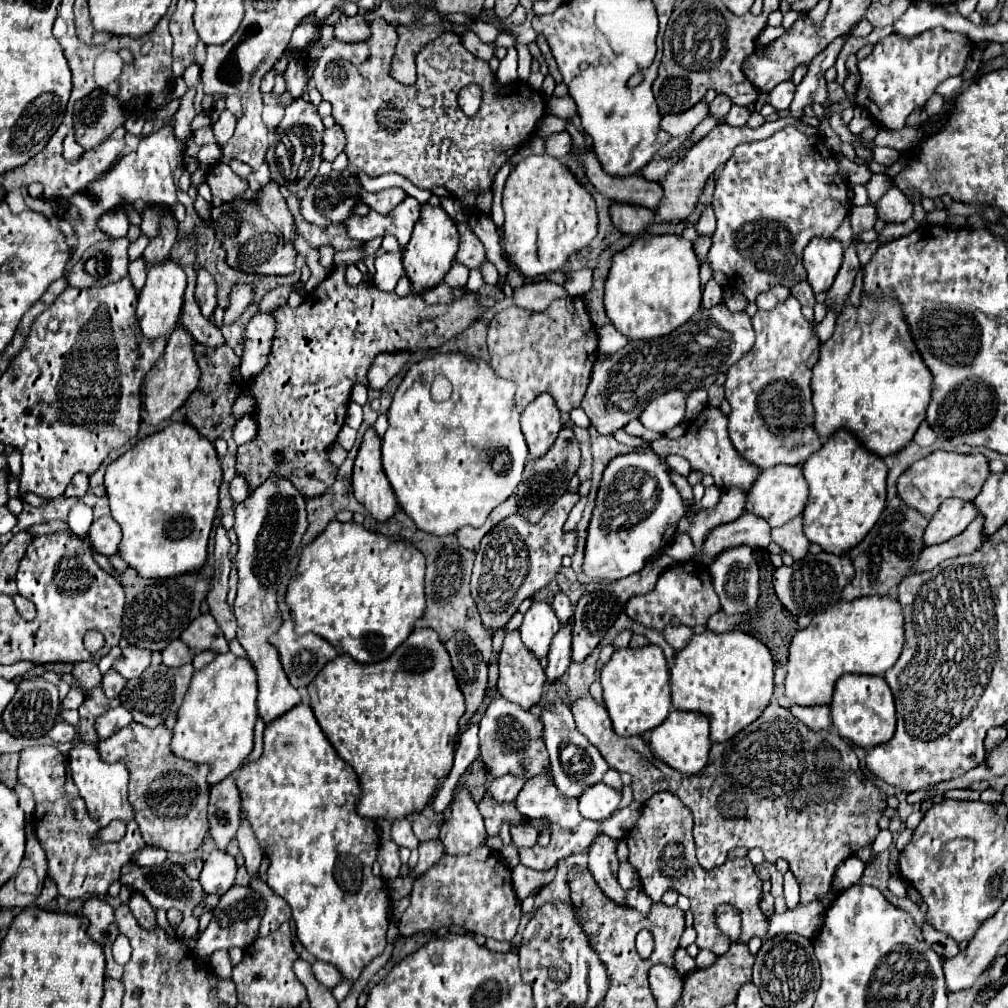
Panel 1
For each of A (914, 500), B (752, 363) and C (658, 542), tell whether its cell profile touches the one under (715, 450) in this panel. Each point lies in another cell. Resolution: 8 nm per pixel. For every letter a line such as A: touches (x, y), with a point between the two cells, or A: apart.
A: apart
B: touches (736, 449)
C: touches (657, 454)

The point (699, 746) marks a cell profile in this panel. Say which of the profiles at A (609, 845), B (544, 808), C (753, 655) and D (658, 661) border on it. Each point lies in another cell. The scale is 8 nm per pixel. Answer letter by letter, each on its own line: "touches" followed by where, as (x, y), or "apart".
A: apart
B: apart
C: touches (703, 715)
D: touches (662, 721)

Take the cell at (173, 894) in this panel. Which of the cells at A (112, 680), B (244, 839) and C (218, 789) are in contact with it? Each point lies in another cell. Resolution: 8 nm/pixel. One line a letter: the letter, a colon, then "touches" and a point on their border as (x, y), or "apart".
A: apart
B: apart
C: apart

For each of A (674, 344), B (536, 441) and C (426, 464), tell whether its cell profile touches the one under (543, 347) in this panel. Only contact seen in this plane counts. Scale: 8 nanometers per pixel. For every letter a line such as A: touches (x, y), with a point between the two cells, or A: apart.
A: touches (591, 372)
B: touches (551, 397)
C: touches (507, 379)

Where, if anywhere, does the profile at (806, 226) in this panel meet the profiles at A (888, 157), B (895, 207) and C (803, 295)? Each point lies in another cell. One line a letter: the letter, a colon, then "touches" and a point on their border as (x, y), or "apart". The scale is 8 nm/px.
A: apart
B: apart
C: touches (798, 283)

